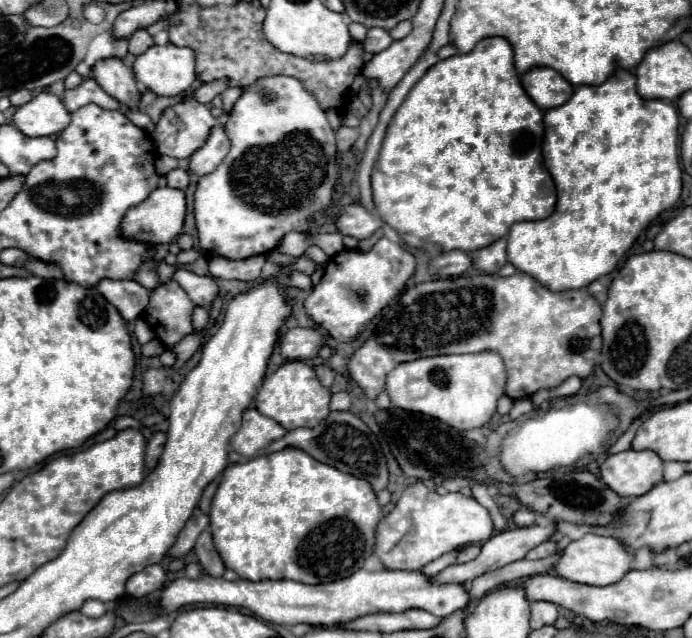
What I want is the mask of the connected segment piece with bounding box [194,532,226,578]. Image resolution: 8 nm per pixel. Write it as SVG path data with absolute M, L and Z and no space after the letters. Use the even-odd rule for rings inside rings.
M210 532L200 534L200 538L198 538L196 546L194 546L194 552L196 552L198 562L200 562L200 566L202 566L202 570L204 570L206 574L210 574L210 576L214 576L214 578L220 578L220 576L224 574L226 568L224 568L224 562L220 560L220 556L218 556L214 544L212 544Z

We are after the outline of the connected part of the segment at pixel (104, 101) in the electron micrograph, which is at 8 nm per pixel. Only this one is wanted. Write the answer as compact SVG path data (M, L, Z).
M86 78L80 86L66 90L62 102L64 102L68 112L74 112L74 110L78 110L78 108L82 108L90 102L94 102L100 108L106 108L106 110L118 110L120 108L120 102L114 100L110 94L106 94L94 78Z

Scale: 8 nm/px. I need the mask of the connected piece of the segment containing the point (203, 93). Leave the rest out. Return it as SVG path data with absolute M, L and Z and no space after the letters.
M216 80L216 82L202 84L200 88L196 88L196 90L190 94L190 98L194 98L194 100L200 102L200 104L208 104L208 102L212 102L214 96L222 94L226 88L228 88L228 82L220 82L220 80Z

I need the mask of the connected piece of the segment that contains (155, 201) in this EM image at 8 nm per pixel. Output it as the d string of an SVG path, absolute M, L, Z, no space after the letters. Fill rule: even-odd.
M170 186L156 188L142 204L128 210L128 214L122 220L122 232L126 238L132 238L132 240L142 240L142 242L150 242L150 244L170 244L170 242L174 242L174 238L178 238L182 234L184 216L186 216L184 190L170 188Z

